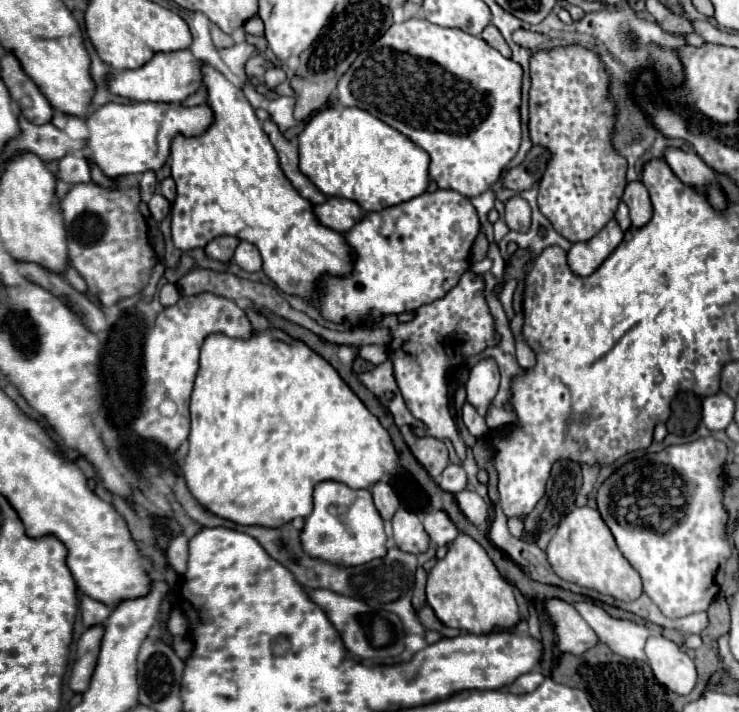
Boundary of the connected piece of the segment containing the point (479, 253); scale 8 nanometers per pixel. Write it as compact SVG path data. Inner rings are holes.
M480 231L480 235L476 237L476 241L472 245L472 261L482 261L486 257L486 249L488 249L488 241L486 241L484 233Z

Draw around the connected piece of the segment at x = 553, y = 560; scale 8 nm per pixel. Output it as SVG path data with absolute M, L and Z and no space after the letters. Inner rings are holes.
M592 507L572 509L558 525L546 549L546 555L554 573L564 581L570 581L570 583L594 589L602 595L612 595L624 601L638 599L642 593L642 581L638 571L626 561L626 557L616 547L616 541L608 525L604 523L604 519L600 517L598 509L592 509Z

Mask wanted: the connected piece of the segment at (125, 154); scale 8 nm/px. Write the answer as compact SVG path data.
M106 103L104 107L94 109L88 117L86 117L86 125L88 125L88 139L86 139L86 147L92 151L92 155L88 157L90 165L96 165L102 169L104 175L108 177L122 177L122 175L138 175L144 171L158 171L164 161L168 159L170 153L170 143L172 139L182 133L182 135L198 135L200 131L204 131L204 127L208 127L208 123L212 123L212 111L208 105L198 105L198 107L182 107L178 103L128 103L128 105L118 105L118 103Z

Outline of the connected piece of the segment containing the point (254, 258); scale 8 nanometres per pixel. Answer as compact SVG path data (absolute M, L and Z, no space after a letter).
M242 241L242 243L236 247L234 261L236 261L244 271L260 271L260 269L262 269L262 257L260 257L258 249L256 249L252 243L248 243L248 241Z

